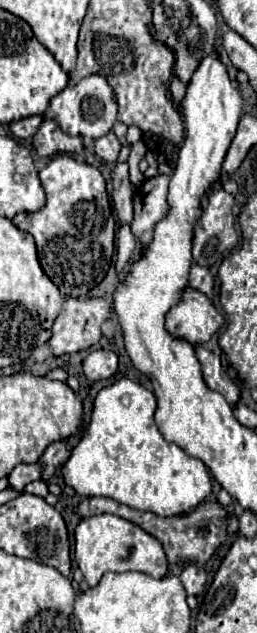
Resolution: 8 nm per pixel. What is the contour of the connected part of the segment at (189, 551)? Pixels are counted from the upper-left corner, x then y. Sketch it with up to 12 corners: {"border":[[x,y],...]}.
{"border":[[85,498],[83,518],[105,514],[139,524],[163,542],[169,562],[207,562],[227,538],[217,500],[159,518],[111,498]]}

